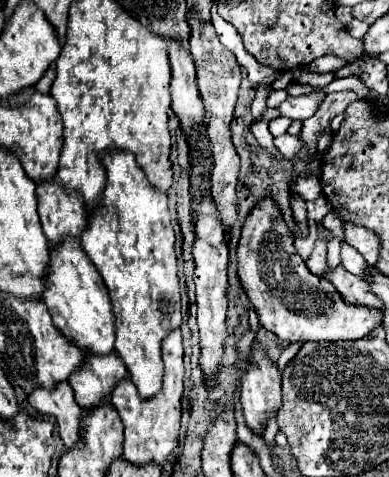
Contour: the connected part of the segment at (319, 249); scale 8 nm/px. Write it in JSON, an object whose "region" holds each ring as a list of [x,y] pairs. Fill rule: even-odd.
{"region":[[[321,234],[317,236],[317,242],[315,242],[315,248],[311,252],[311,258],[305,262],[309,268],[311,268],[311,274],[317,274],[317,276],[325,276],[325,270],[327,270],[327,264],[325,264],[325,238],[321,238]]]}

